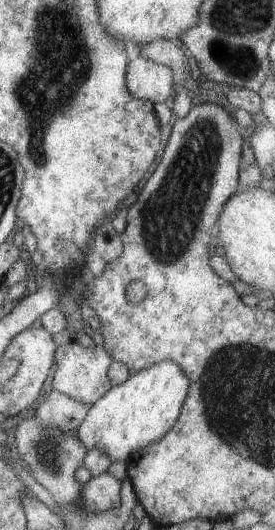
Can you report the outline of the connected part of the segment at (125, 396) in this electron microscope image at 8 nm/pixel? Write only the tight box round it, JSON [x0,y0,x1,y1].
[77,359,189,463]

